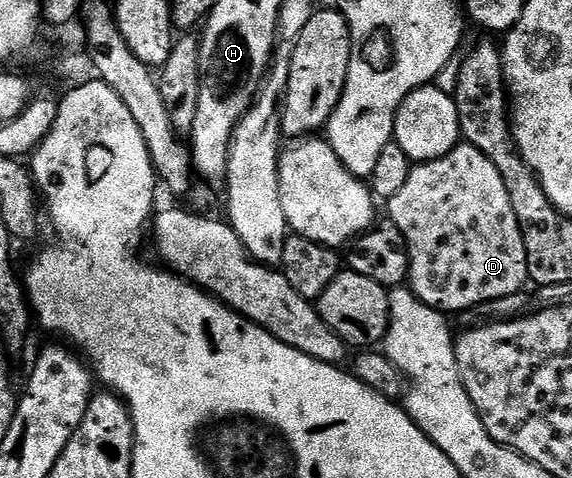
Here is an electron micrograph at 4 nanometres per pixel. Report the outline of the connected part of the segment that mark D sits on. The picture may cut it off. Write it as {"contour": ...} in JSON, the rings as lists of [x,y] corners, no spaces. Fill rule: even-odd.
{"contour":[[[460,144],[444,157],[432,162],[420,162],[412,165],[409,172],[409,180],[405,180],[405,185],[401,187],[401,192],[393,196],[393,200],[386,203],[385,210],[391,213],[390,225],[400,234],[403,242],[407,246],[407,259],[409,260],[409,288],[425,304],[429,304],[434,310],[441,310],[451,316],[458,316],[465,310],[471,310],[474,306],[480,306],[493,300],[501,300],[505,296],[513,296],[524,289],[523,285],[528,285],[527,276],[527,253],[523,243],[523,234],[519,231],[519,221],[517,220],[513,208],[509,204],[509,194],[501,176],[493,164],[481,151],[466,144]]]}

